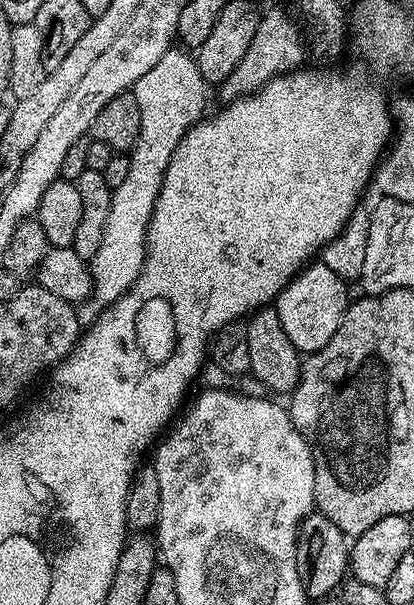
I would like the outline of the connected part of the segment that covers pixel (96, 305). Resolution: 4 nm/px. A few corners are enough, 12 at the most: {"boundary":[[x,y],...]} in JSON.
{"boundary":[[171,47],[132,89],[140,134],[112,190],[89,326],[136,282],[176,146],[203,119],[208,82]]}

